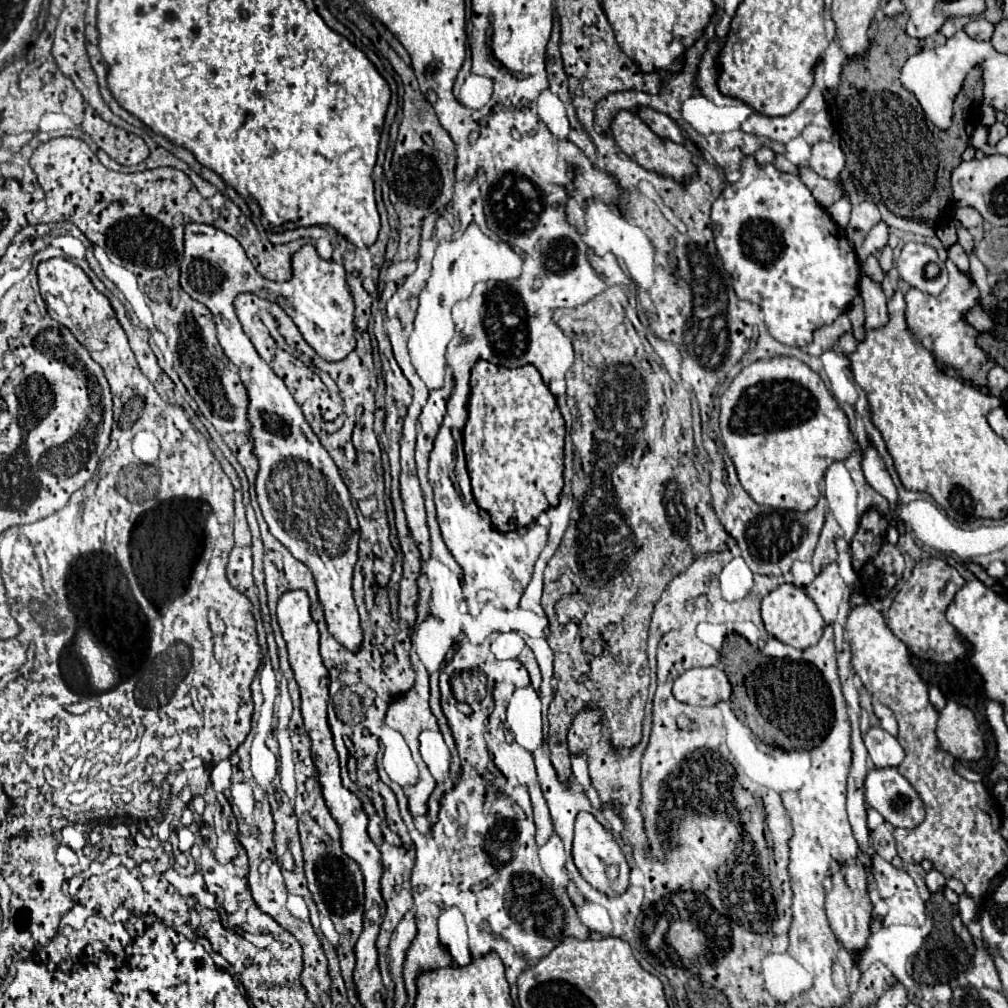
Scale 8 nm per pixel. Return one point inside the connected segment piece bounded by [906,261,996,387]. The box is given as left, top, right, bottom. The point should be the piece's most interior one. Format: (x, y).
(938, 322)

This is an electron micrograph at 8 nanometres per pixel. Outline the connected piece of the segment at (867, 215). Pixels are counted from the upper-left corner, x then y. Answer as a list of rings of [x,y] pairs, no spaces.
[[[860,203],[852,209],[852,217],[850,217],[850,223],[848,227],[854,229],[854,231],[870,231],[876,223],[880,223],[880,211],[876,205],[872,203]]]

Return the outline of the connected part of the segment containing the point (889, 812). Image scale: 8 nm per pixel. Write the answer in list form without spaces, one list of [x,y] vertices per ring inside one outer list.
[[[896,767],[870,769],[866,801],[894,827],[914,829],[924,821],[924,803]]]

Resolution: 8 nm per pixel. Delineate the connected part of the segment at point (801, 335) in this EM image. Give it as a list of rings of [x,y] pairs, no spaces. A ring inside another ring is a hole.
[[[752,155],[744,157],[742,163],[740,163],[740,173],[742,177],[728,185],[722,195],[716,199],[716,203],[712,205],[712,225],[714,225],[714,239],[716,239],[716,247],[718,247],[718,253],[724,261],[724,267],[728,271],[728,275],[732,277],[732,287],[736,291],[736,295],[740,299],[746,299],[746,301],[752,301],[756,303],[762,311],[764,311],[764,319],[766,319],[766,327],[768,327],[768,333],[778,339],[780,343],[784,345],[794,345],[794,347],[804,347],[808,343],[812,343],[812,333],[824,325],[830,325],[836,321],[836,317],[840,317],[842,313],[848,311],[852,299],[858,295],[858,281],[860,281],[860,261],[856,257],[856,251],[852,247],[852,243],[848,241],[844,229],[840,229],[832,217],[818,205],[818,201],[812,197],[812,193],[808,191],[808,187],[800,181],[798,175],[792,175],[792,173],[782,173],[778,171],[772,163],[768,165],[758,165],[754,161]]]

